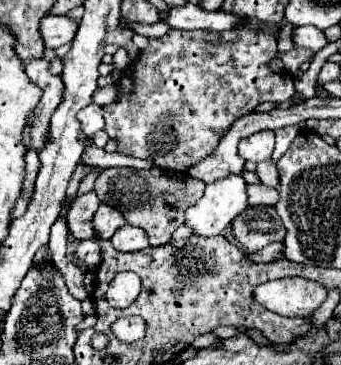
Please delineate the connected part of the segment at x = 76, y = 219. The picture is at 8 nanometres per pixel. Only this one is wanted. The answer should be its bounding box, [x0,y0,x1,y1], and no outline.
[67,190,99,240]

